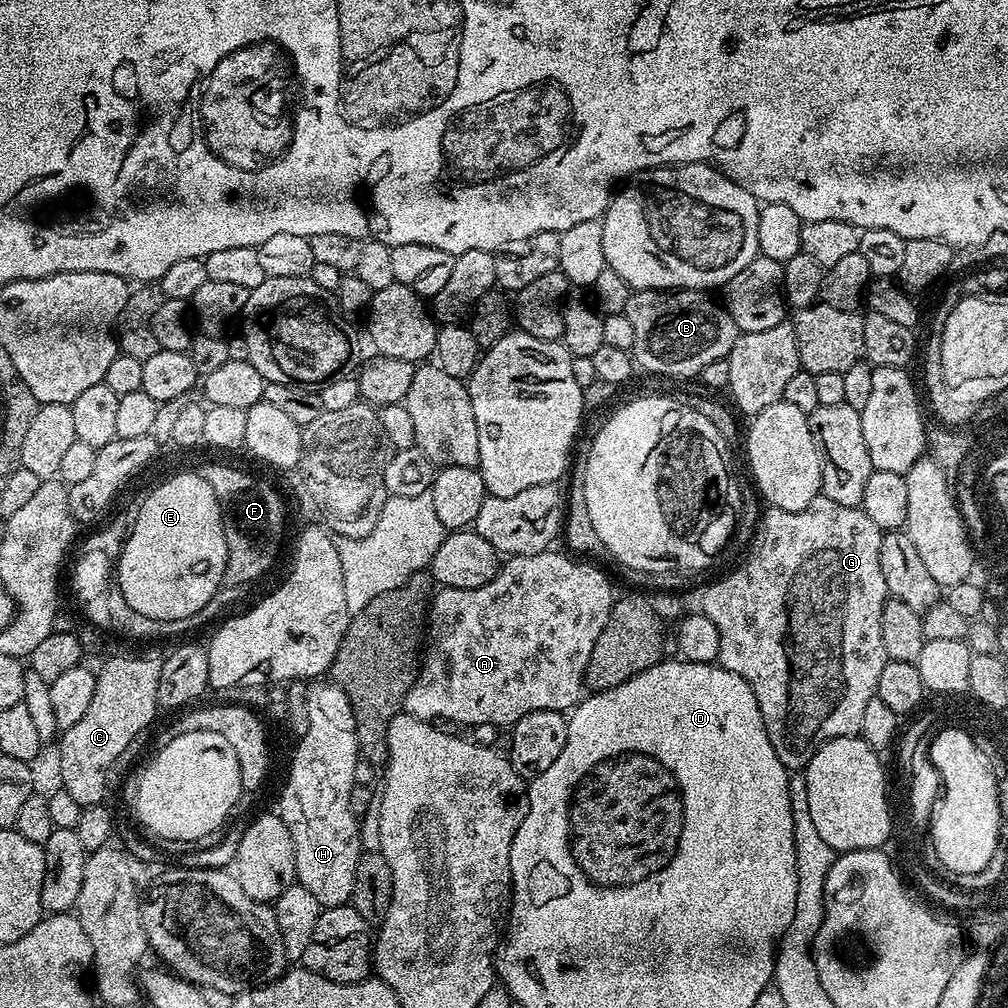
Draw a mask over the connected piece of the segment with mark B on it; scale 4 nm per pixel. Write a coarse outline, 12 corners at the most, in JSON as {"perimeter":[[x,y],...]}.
{"perimeter":[[636,290],[635,363],[699,377],[738,335],[700,290]]}

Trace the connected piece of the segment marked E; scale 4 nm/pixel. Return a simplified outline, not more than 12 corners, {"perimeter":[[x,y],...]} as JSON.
{"perimeter":[[180,472],[135,509],[118,565],[139,615],[213,603],[228,551],[207,480]]}

